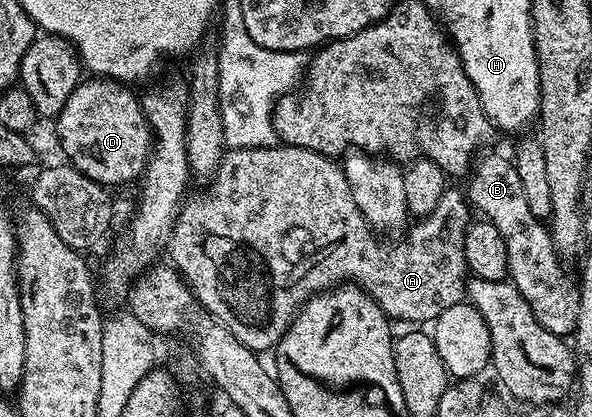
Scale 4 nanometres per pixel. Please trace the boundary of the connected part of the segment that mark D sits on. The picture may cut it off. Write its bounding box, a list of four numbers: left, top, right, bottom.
[54,77,152,189]

